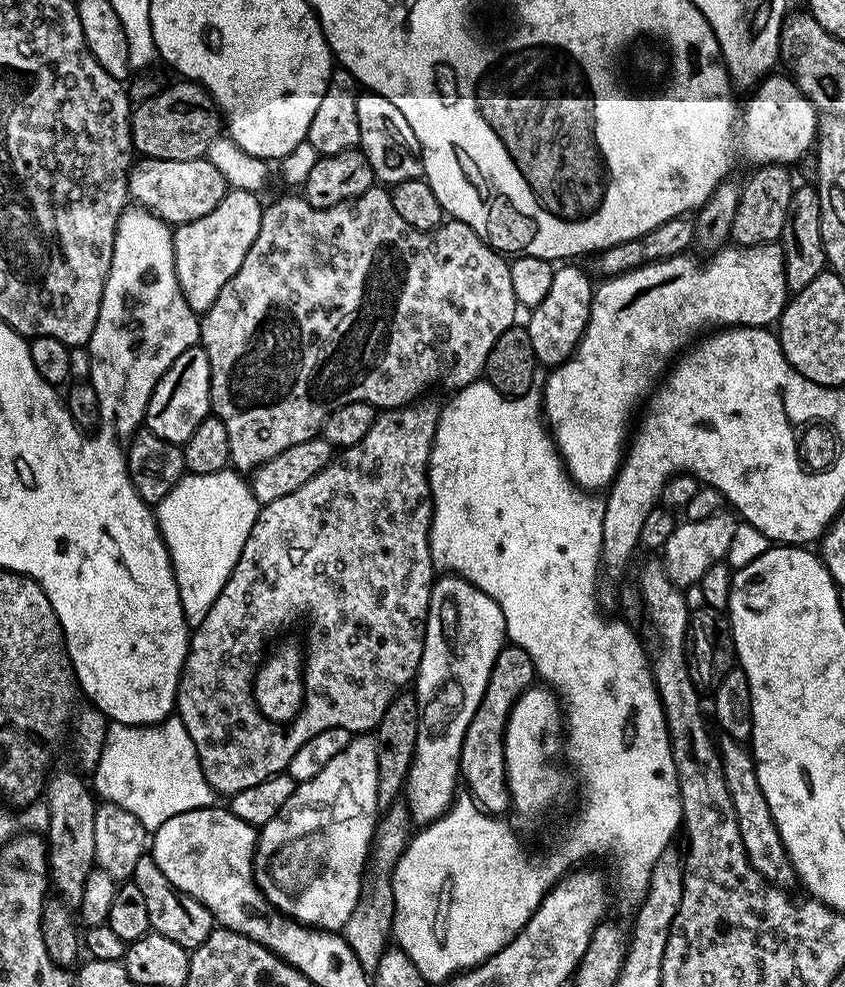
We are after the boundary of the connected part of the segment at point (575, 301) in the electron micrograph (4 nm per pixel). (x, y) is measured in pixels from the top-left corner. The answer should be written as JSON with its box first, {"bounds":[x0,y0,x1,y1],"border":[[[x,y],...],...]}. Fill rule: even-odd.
{"bounds":[526,262,594,366],"border":[[[564,262],[555,269],[546,298],[527,313],[526,327],[530,334],[530,346],[534,346],[534,354],[541,365],[555,366],[568,360],[588,325],[594,284],[593,281],[588,281],[588,276],[582,269],[575,268],[572,264],[575,263]]]}

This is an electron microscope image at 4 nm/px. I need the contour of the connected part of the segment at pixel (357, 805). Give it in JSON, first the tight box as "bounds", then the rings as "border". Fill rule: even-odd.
{"bounds":[258,734,379,930],"border":[[[368,734],[353,735],[342,754],[322,766],[314,778],[299,781],[289,791],[286,806],[282,806],[282,810],[278,810],[278,814],[258,832],[259,859],[268,863],[268,876],[273,886],[288,895],[286,916],[325,930],[343,929],[362,897],[360,879],[364,876],[364,864],[366,868],[370,860],[379,805],[376,742]]]}

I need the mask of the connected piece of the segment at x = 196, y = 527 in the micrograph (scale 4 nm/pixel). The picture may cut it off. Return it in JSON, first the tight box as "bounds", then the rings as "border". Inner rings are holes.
{"bounds":[155,470,261,625],"border":[[[236,470],[214,474],[185,474],[155,505],[156,525],[159,526],[164,544],[168,547],[168,557],[172,559],[172,573],[178,582],[182,610],[189,625],[200,624],[202,618],[206,618],[210,606],[214,606],[218,594],[222,594],[222,586],[226,586],[242,554],[242,546],[246,546],[246,538],[250,538],[250,530],[258,518],[261,507],[245,477]]]}

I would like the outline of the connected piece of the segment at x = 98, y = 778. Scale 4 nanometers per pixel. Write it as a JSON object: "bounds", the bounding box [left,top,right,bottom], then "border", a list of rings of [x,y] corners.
{"bounds":[91,714,214,830],"border":[[[175,714],[160,724],[109,723],[102,754],[91,776],[91,787],[101,801],[130,810],[149,830],[162,826],[174,814],[214,804],[214,793],[210,782],[206,782],[206,774],[202,774],[198,750]]]}

